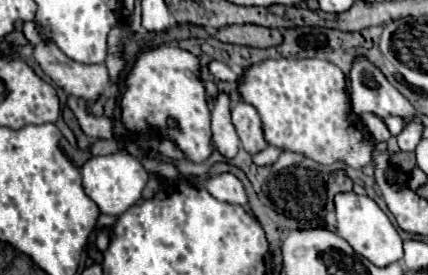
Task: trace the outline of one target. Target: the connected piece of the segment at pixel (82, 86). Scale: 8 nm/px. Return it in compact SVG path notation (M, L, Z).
M40 41L34 47L34 57L44 73L66 93L92 105L100 99L110 83L106 65L82 65L68 59L54 43Z

